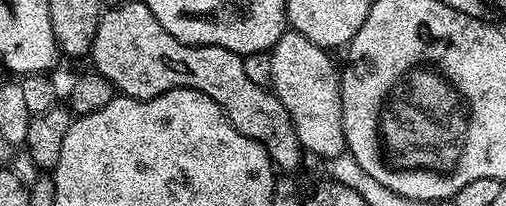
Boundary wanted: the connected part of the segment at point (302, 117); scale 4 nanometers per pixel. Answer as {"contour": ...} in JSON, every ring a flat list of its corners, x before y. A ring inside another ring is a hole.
{"contour":[[288,30,269,53,273,74,271,88,295,123,299,145,304,153,323,156,324,161,344,155,347,139,343,133,343,107,339,93,340,73,331,62,328,49,317,46,305,34]]}

